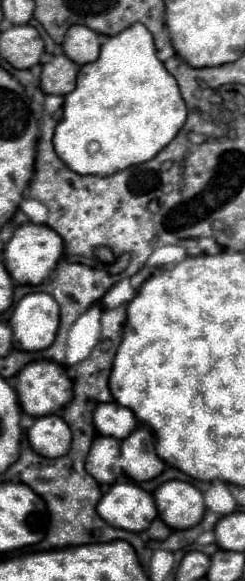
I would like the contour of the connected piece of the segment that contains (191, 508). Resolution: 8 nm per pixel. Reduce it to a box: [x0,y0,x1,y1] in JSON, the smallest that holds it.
[155,481,205,529]

